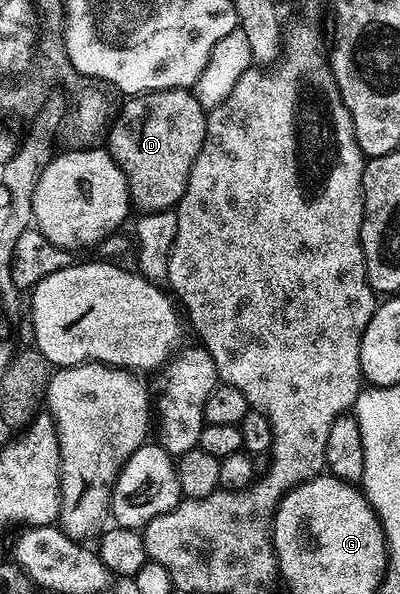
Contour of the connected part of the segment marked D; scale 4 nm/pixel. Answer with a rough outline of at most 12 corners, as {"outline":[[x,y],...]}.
{"outline":[[188,89],[128,99],[107,149],[141,212],[172,211],[203,148]]}

